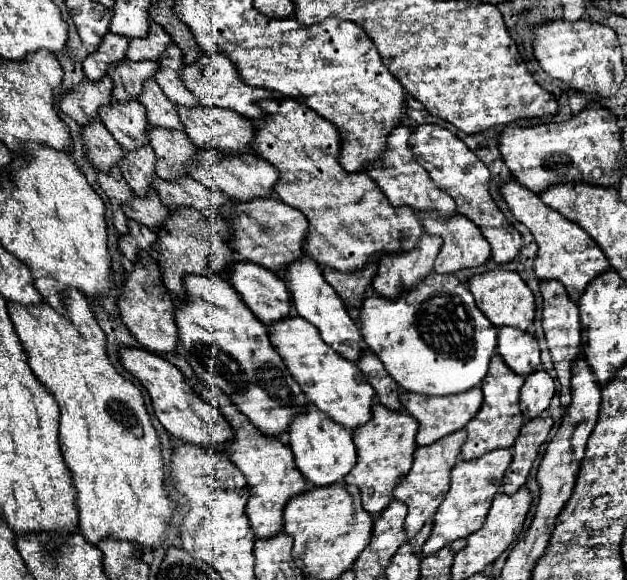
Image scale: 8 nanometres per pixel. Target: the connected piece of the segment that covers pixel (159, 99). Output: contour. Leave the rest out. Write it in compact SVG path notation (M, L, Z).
M147 79L143 83L143 91L139 95L139 103L147 111L149 125L165 127L165 129L183 129L183 125L179 123L175 105L163 95L161 87L153 79Z

